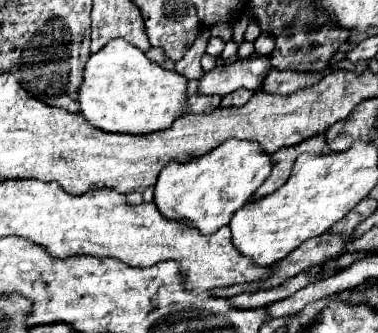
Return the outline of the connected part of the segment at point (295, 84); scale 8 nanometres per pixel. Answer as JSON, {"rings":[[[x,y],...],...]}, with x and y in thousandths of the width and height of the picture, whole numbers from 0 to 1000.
{"rings":[[[717,207],[706,219],[706,231],[696,237],[690,273],[733,279],[733,285],[765,285],[786,267],[807,267],[807,261],[828,255],[844,237],[854,237],[849,219],[780,219],[780,213]]]}

